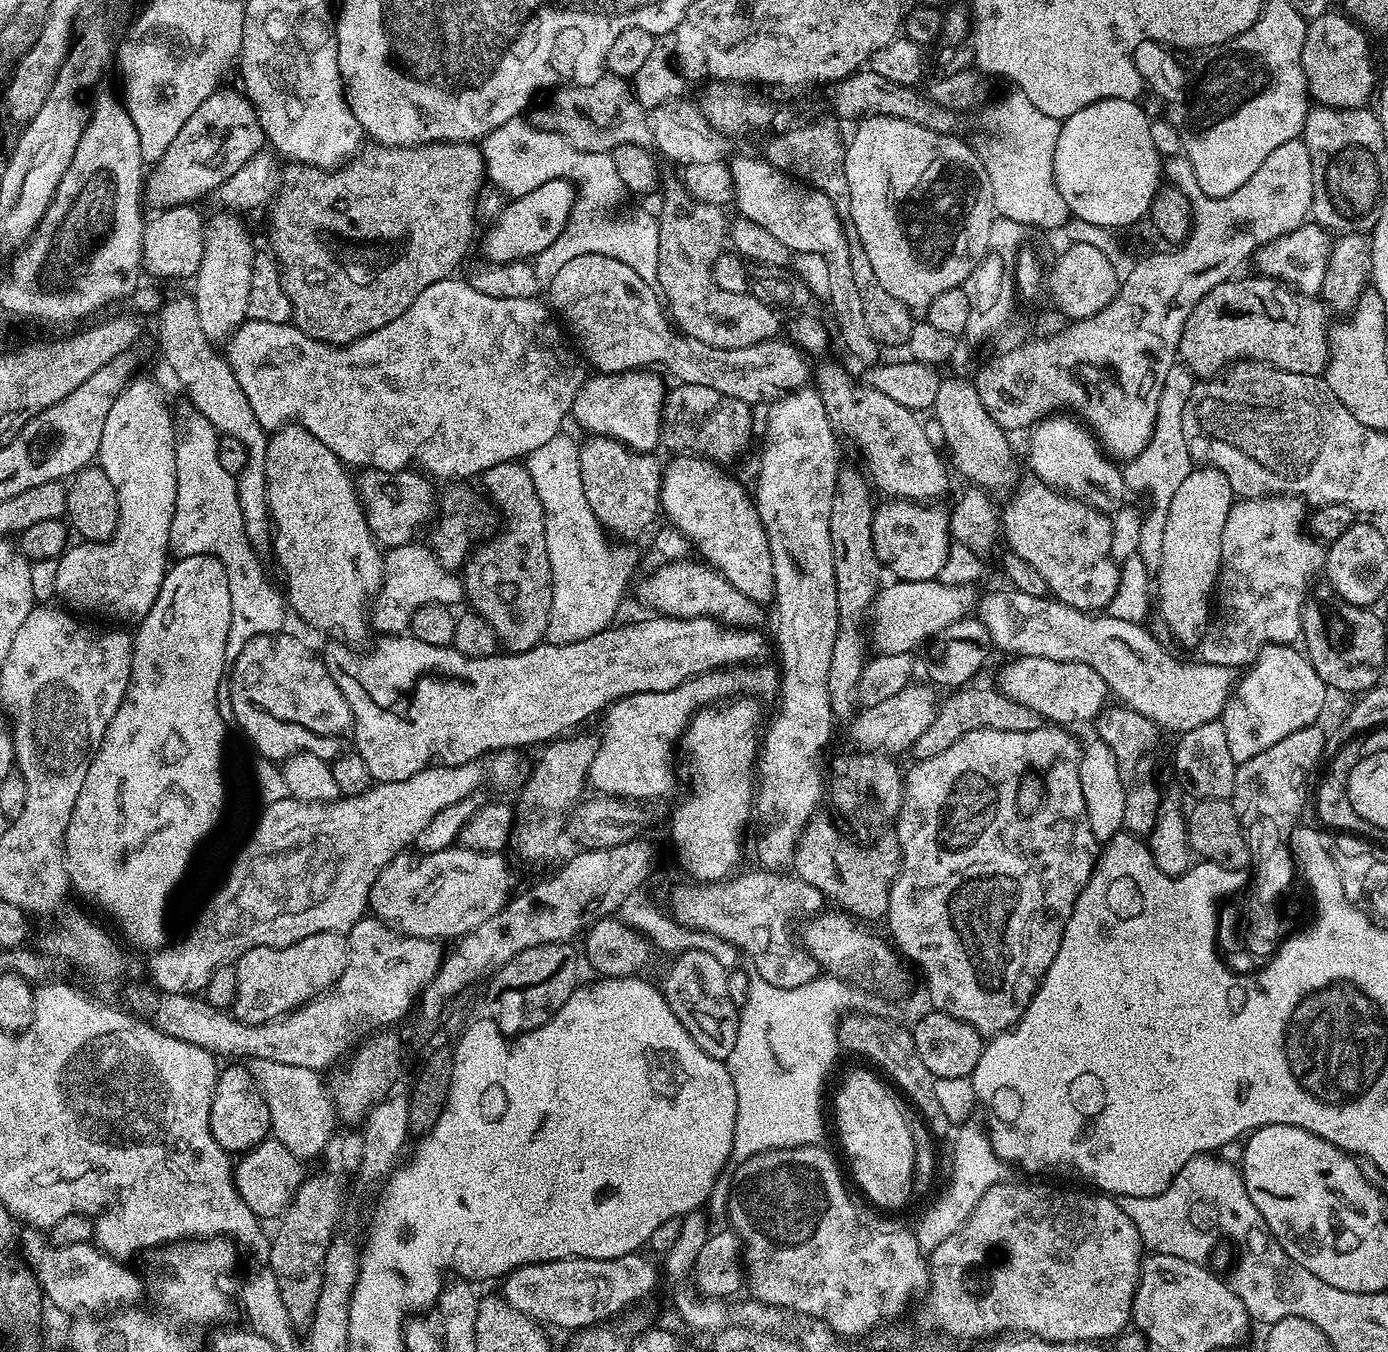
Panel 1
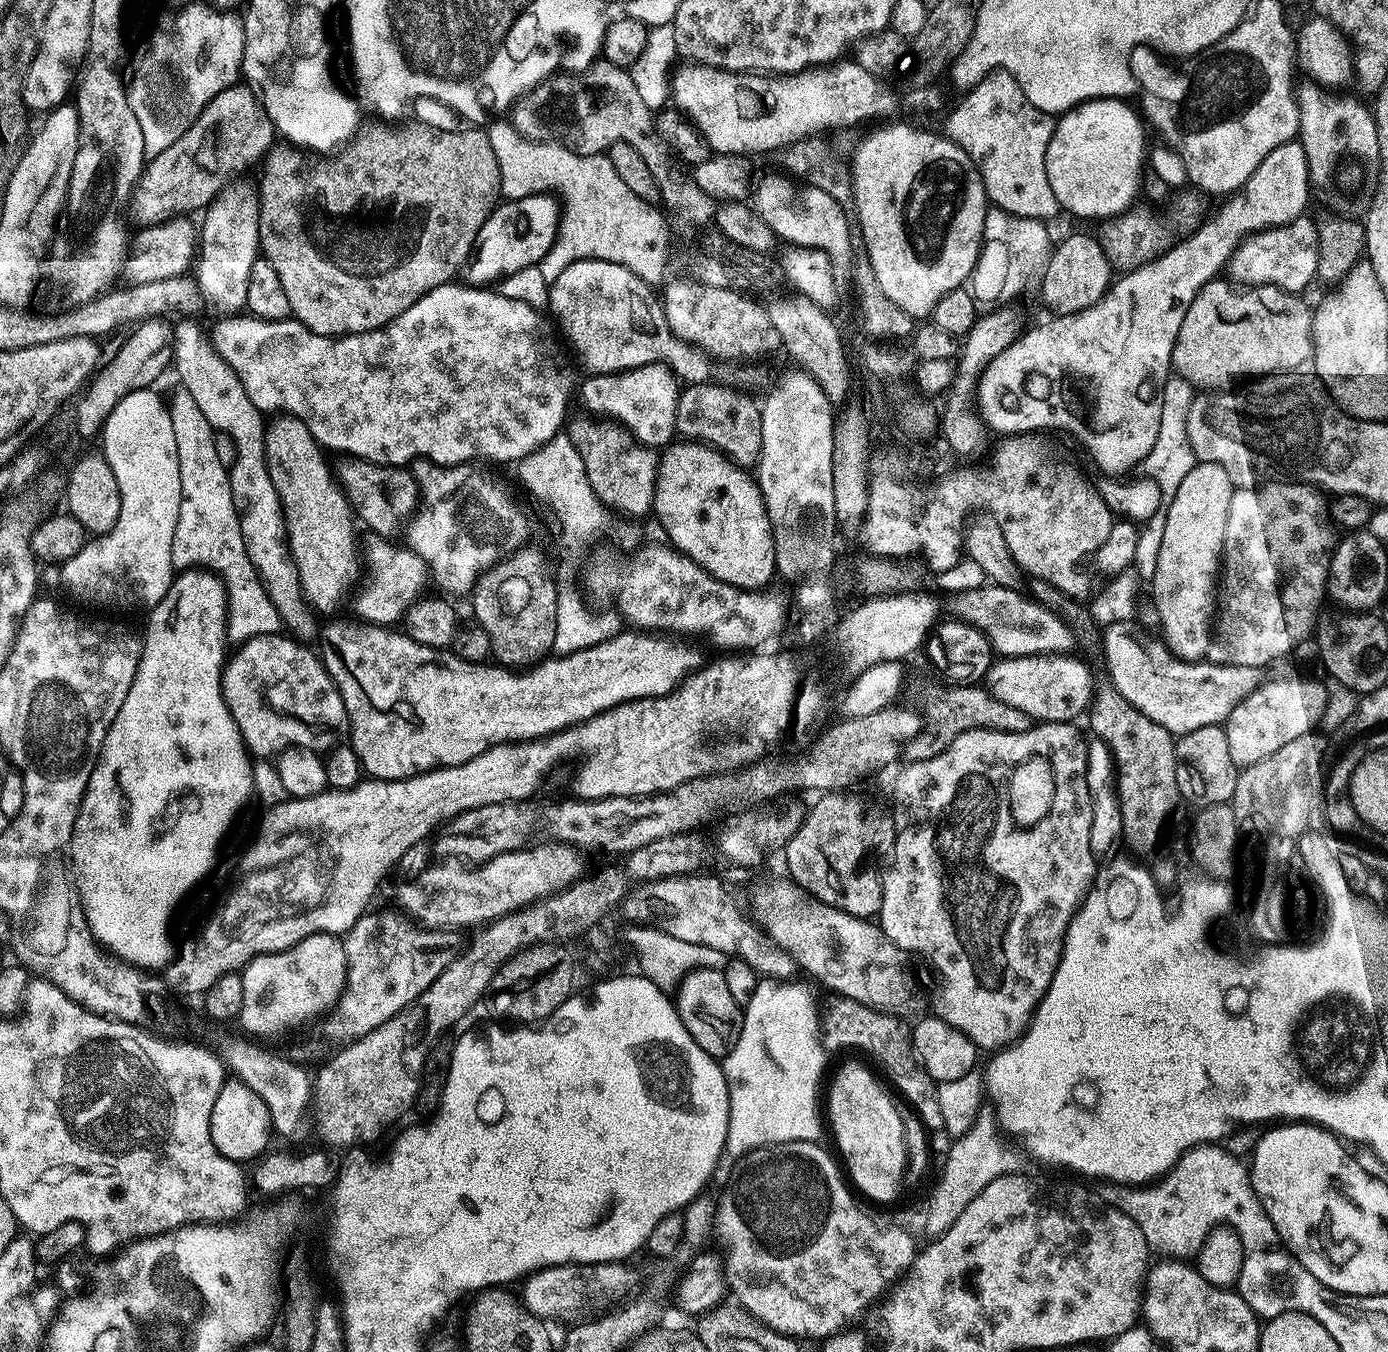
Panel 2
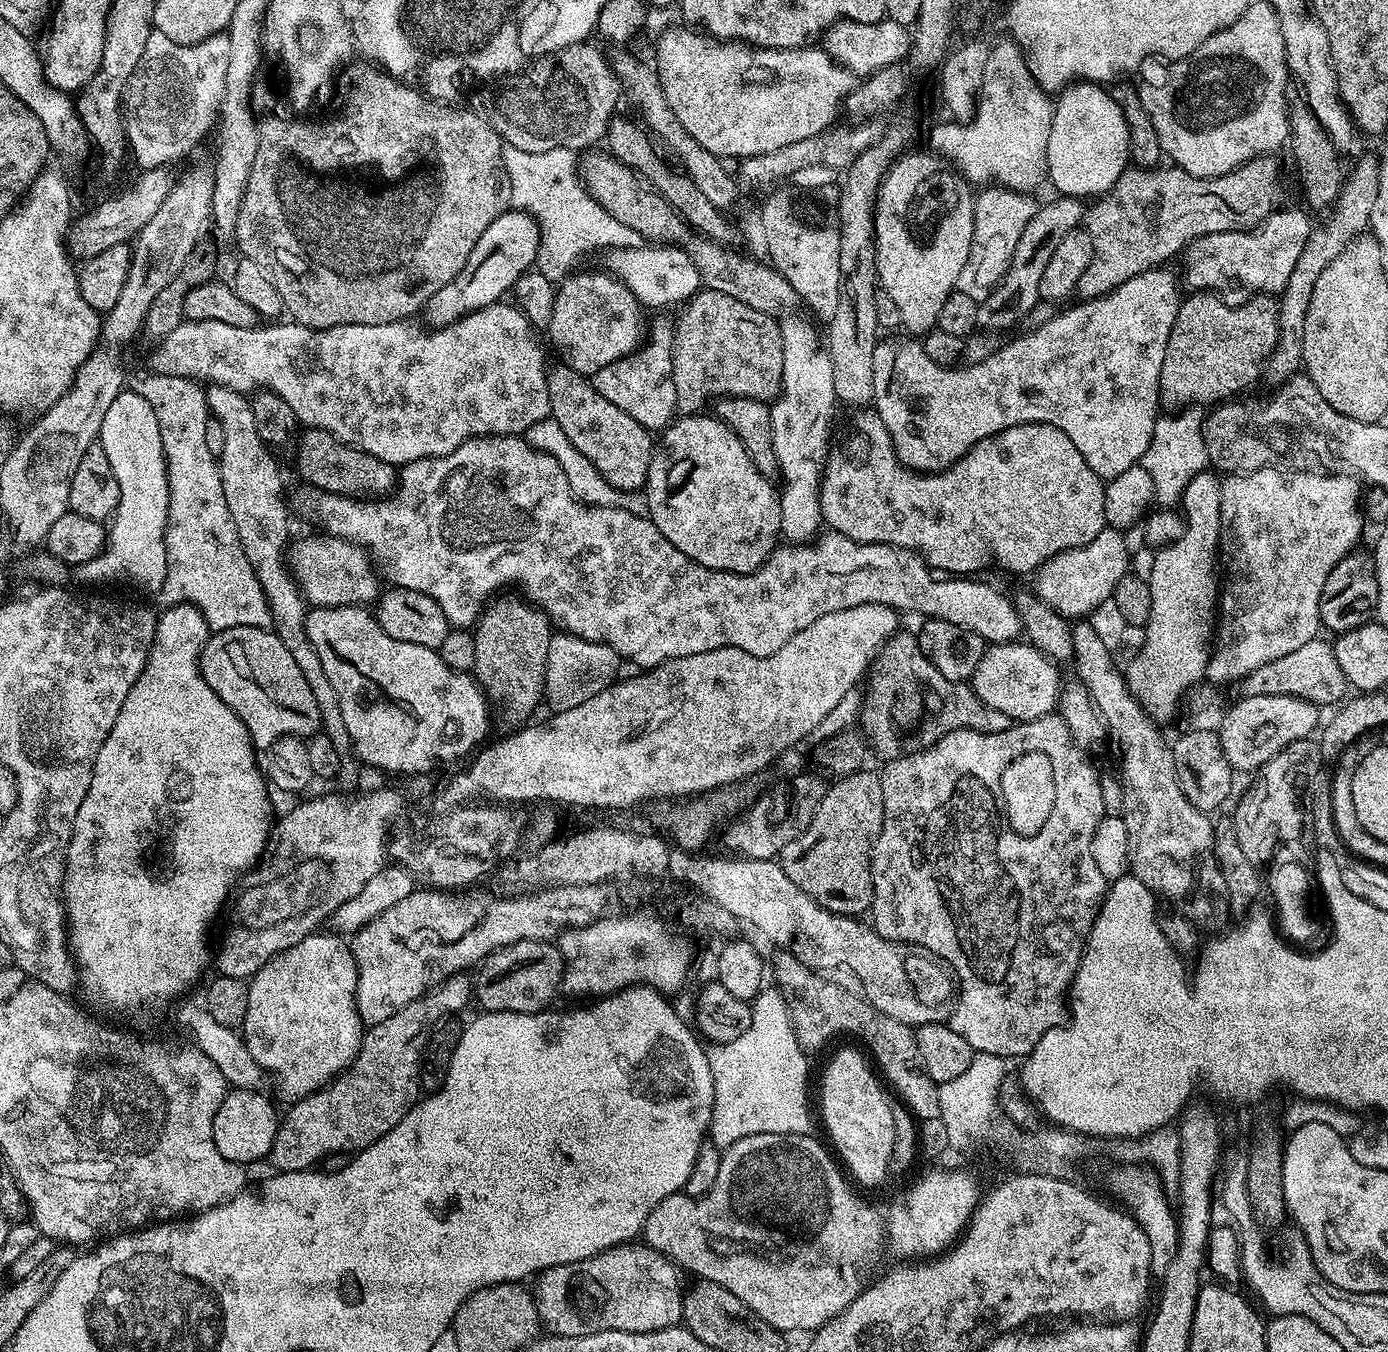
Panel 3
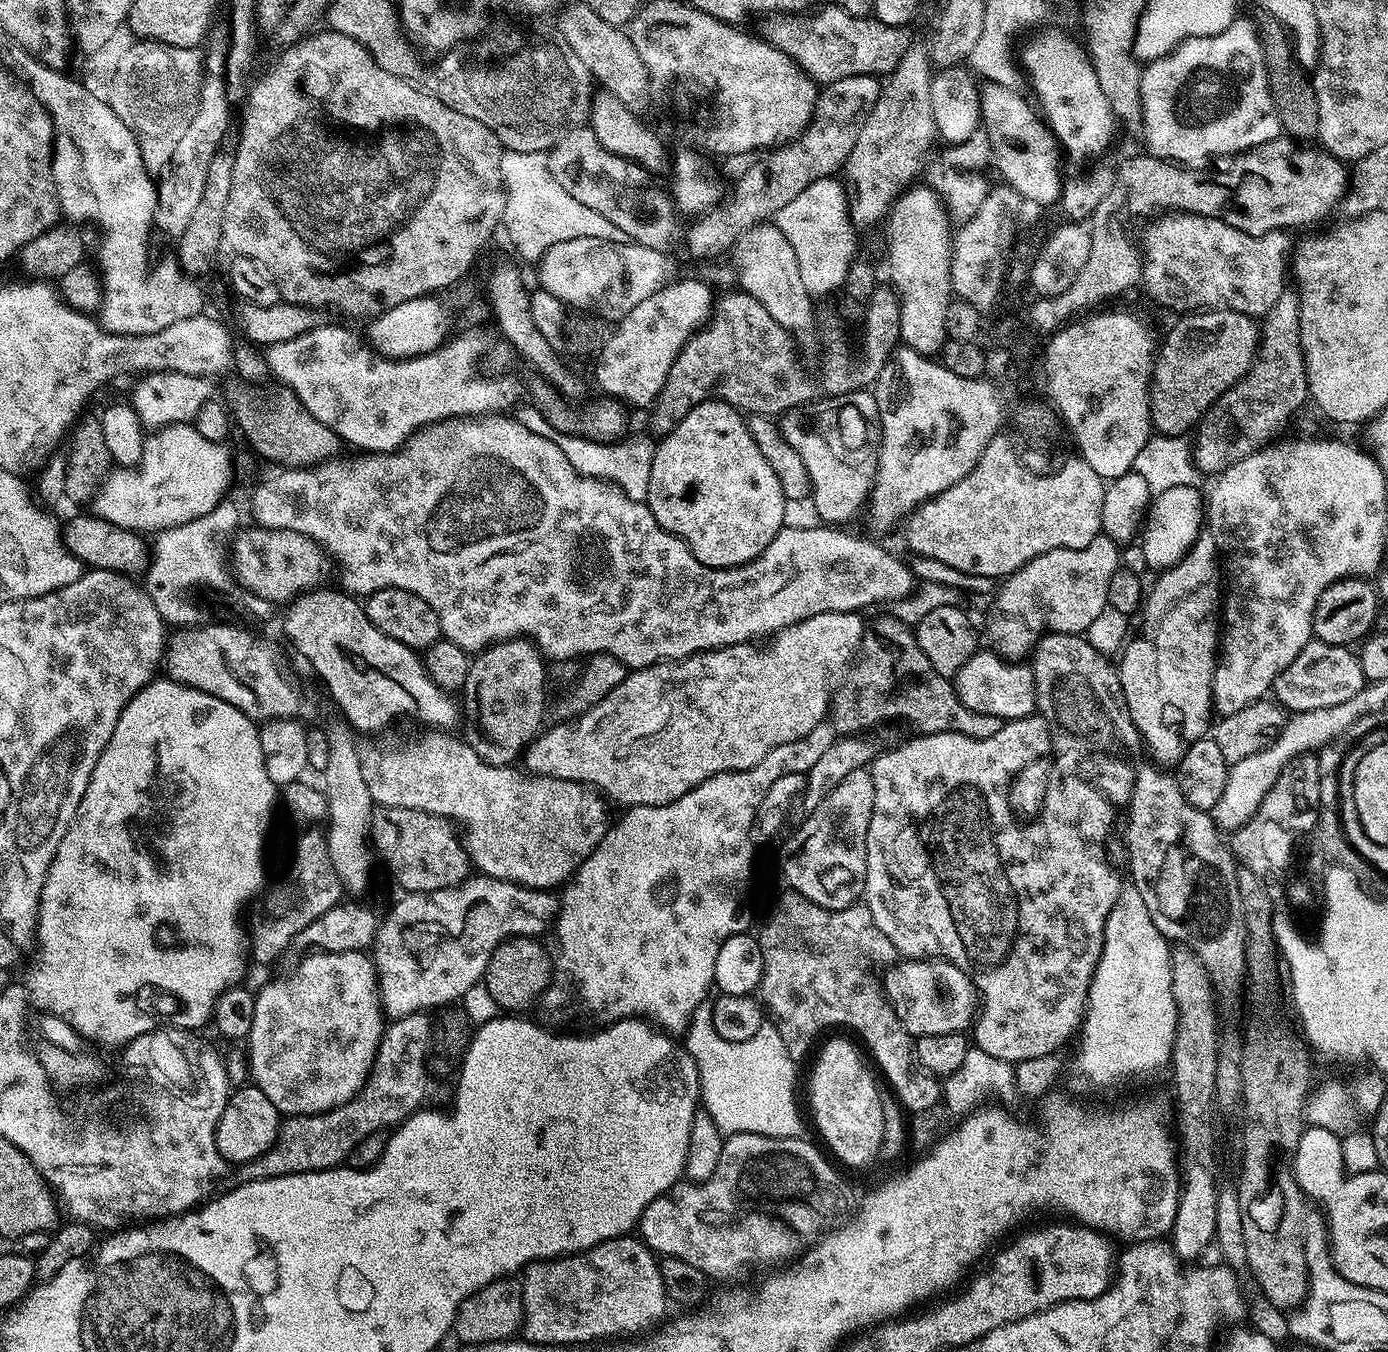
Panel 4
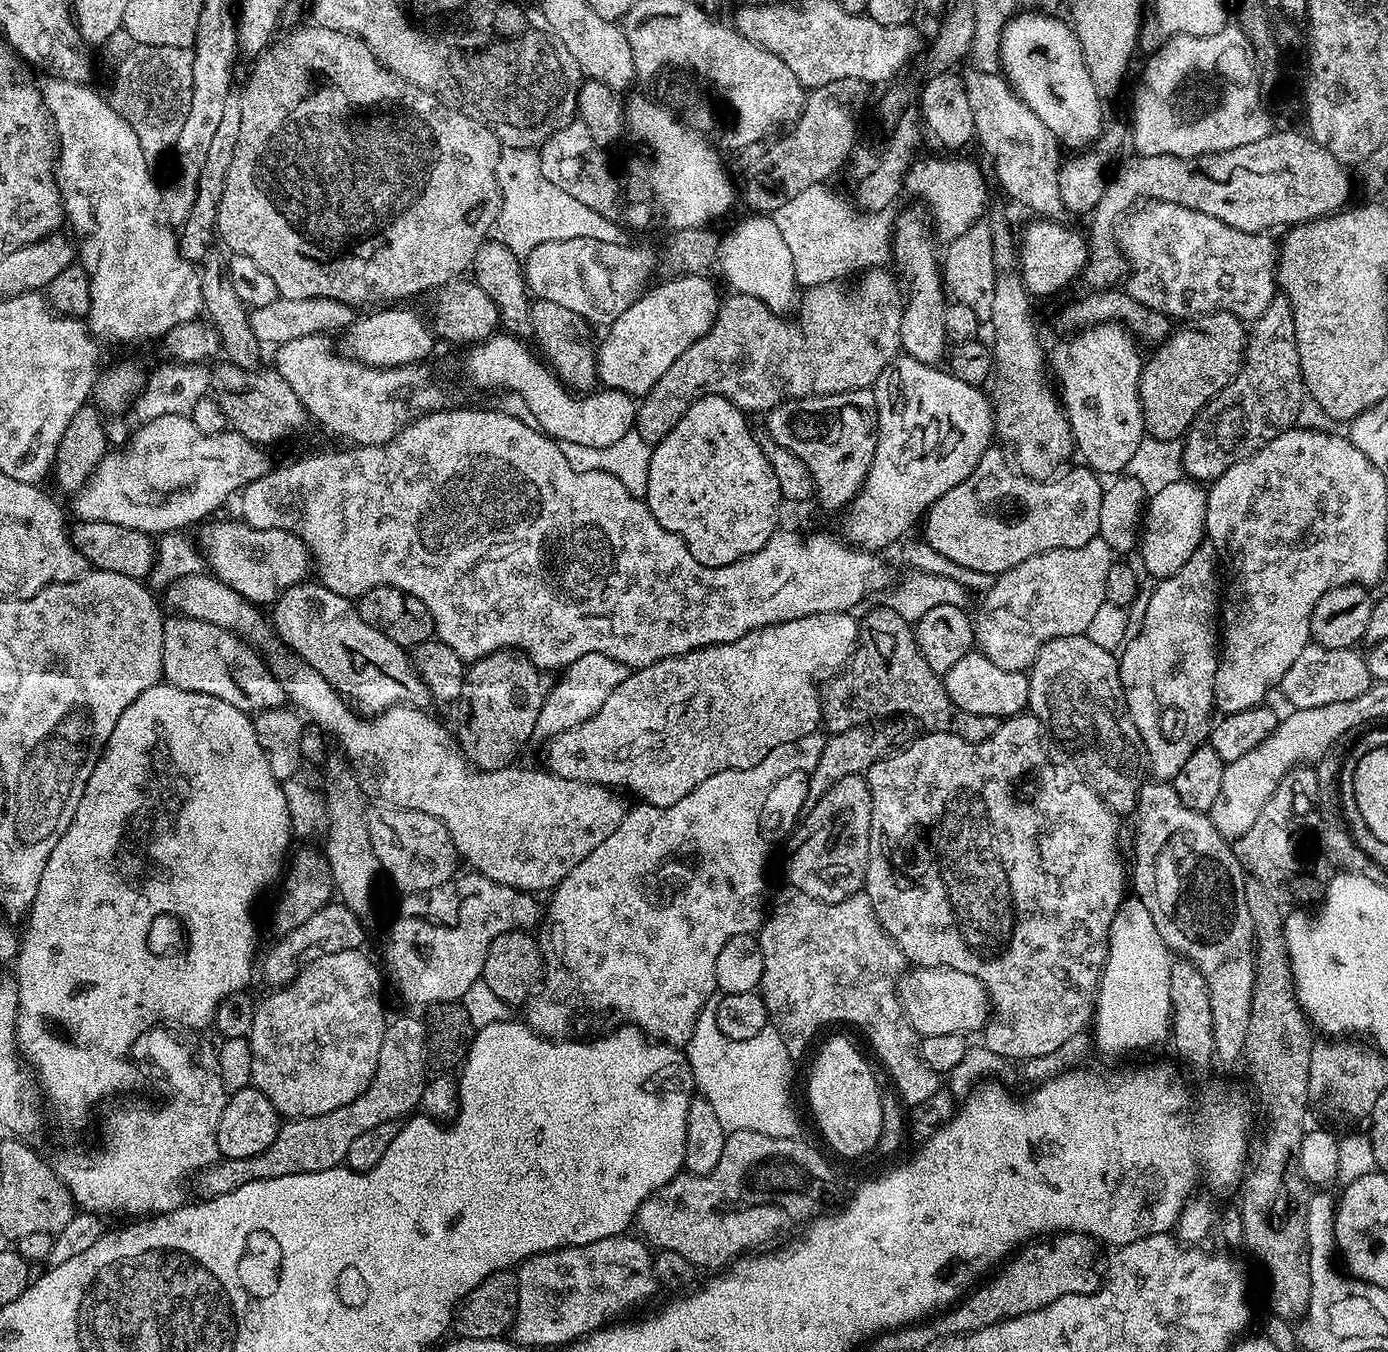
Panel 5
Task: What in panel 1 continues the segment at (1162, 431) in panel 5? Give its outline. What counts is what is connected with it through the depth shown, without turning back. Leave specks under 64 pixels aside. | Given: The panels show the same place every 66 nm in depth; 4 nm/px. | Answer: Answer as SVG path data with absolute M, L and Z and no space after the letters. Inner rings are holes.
M1233 278L1225 282L1224 284L1219 284L1218 286L1214 286L1210 290L1210 294L1206 294L1202 298L1202 302L1198 302L1198 306L1194 306L1194 310L1190 314L1190 318L1186 318L1186 326L1182 330L1182 338L1180 339L1180 351L1178 353L1179 359L1182 361L1182 364L1192 372L1193 376L1196 378L1216 378L1221 375L1229 366L1236 365L1240 361L1255 361L1261 364L1267 364L1271 366L1275 366L1276 368L1282 371L1290 371L1290 372L1300 372L1300 373L1308 373L1310 375L1319 376L1321 373L1325 371L1326 365L1330 359L1330 336L1326 331L1326 324L1324 328L1324 308L1322 305L1316 301L1316 298L1313 298L1309 293L1302 292L1297 290L1295 287L1289 286L1279 280L1274 280L1271 278L1255 278L1256 280L1240 280L1241 278Z

